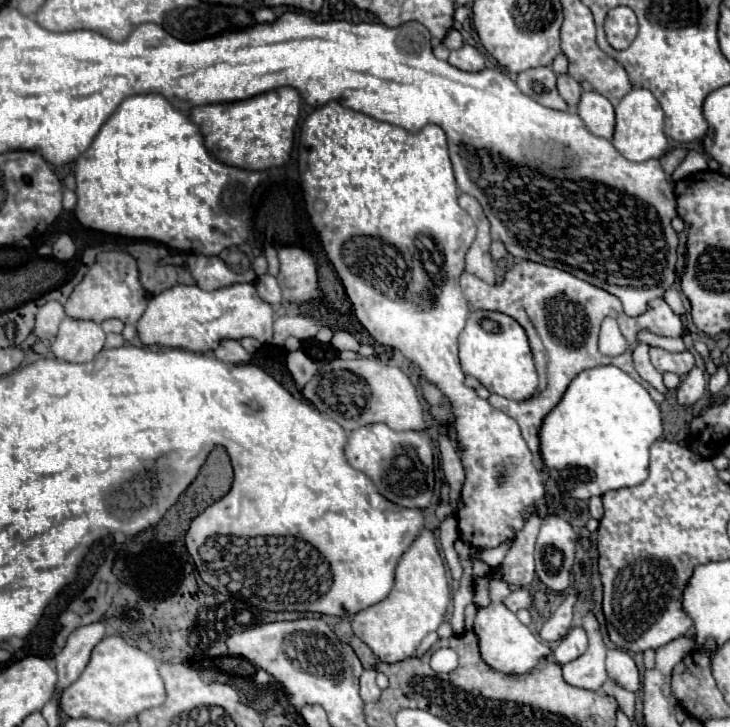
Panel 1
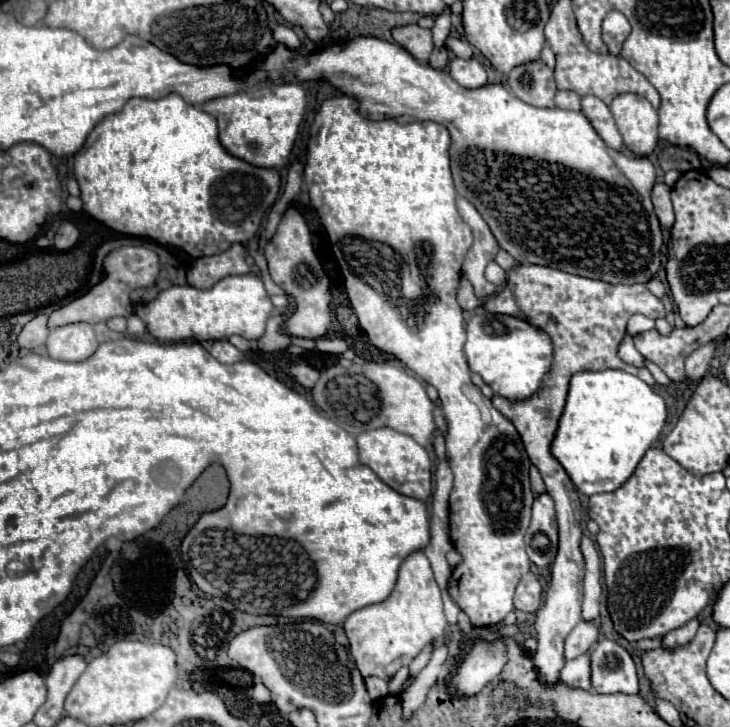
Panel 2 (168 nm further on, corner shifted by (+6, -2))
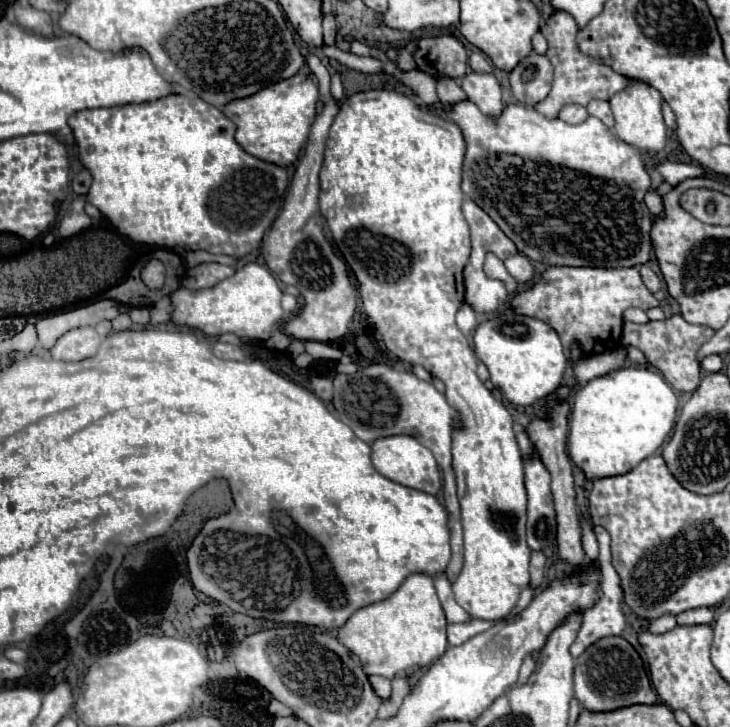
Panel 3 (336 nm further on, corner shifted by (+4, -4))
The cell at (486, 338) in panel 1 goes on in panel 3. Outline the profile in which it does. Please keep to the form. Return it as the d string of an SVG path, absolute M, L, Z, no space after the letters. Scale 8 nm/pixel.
M511 310L481 322L473 332L473 344L477 358L491 374L493 386L499 388L509 402L519 406L529 406L553 394L567 366L557 332L537 318L519 316Z

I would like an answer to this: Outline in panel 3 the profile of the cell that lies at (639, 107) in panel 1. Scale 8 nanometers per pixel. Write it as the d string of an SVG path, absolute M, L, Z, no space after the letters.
M635 82L633 86L625 88L623 92L617 92L611 100L611 110L615 116L615 136L635 148L657 152L665 148L667 142L667 128L663 124L661 116L661 94L645 84L645 82Z

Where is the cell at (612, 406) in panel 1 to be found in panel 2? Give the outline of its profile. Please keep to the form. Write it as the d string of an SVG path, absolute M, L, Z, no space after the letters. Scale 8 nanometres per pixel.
M603 370L603 372L579 372L571 378L567 404L559 420L557 436L553 440L553 456L571 476L575 488L587 496L599 492L617 490L637 468L645 452L657 442L663 426L667 422L665 398L641 378L621 372L621 370Z

